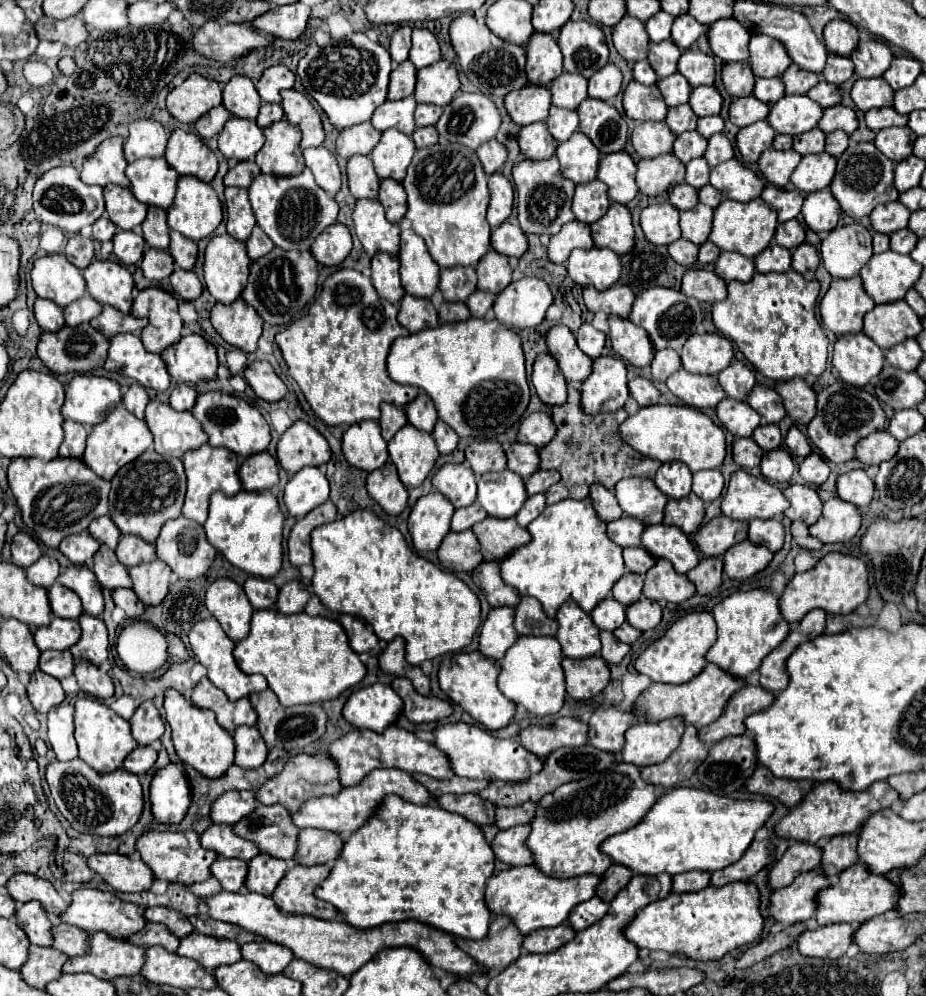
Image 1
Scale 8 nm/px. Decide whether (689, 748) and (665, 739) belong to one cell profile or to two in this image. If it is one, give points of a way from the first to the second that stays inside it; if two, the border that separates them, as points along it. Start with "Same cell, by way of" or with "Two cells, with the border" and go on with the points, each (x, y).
Two cells, with the border (640, 768), (662, 764), (662, 761), (665, 761), (674, 752), (674, 749), (678, 748), (685, 726)

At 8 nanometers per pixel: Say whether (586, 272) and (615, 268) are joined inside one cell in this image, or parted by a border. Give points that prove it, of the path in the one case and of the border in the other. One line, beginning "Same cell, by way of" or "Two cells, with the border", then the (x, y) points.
Same cell, by way of (591, 271)

